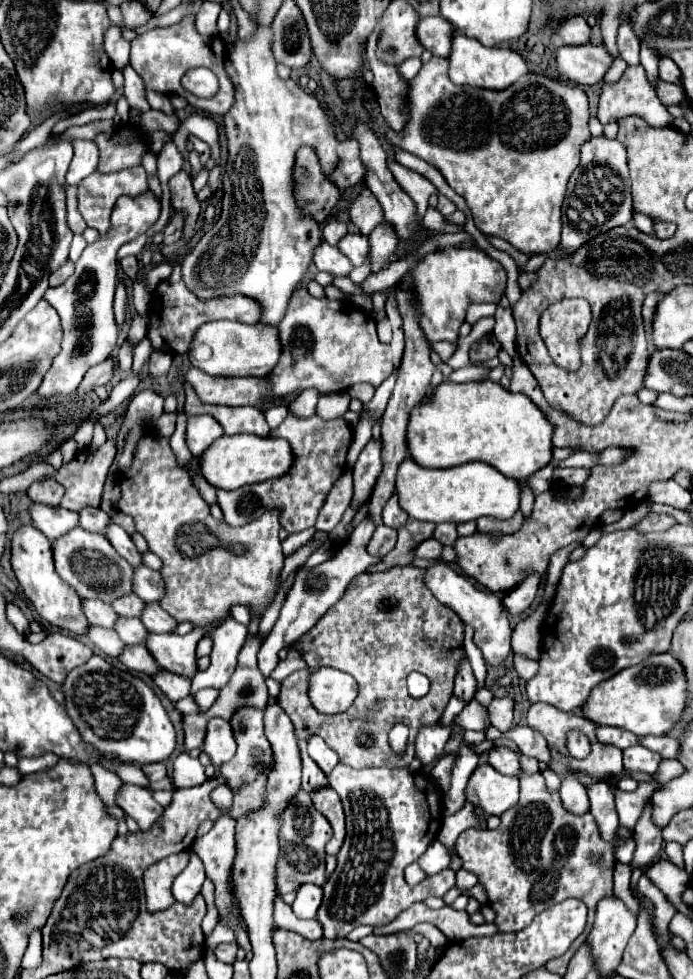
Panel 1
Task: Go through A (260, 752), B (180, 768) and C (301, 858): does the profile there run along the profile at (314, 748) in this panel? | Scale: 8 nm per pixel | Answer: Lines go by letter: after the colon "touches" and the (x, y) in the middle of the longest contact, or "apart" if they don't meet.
A: apart
B: apart
C: apart

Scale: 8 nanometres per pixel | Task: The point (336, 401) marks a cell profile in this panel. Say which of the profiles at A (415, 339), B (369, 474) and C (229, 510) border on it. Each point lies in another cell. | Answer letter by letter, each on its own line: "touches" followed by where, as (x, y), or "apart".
A: apart
B: apart
C: touches (326, 418)

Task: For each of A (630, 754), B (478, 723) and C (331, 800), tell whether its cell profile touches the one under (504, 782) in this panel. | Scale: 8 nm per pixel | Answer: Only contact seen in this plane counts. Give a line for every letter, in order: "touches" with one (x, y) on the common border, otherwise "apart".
A: apart
B: apart
C: apart

